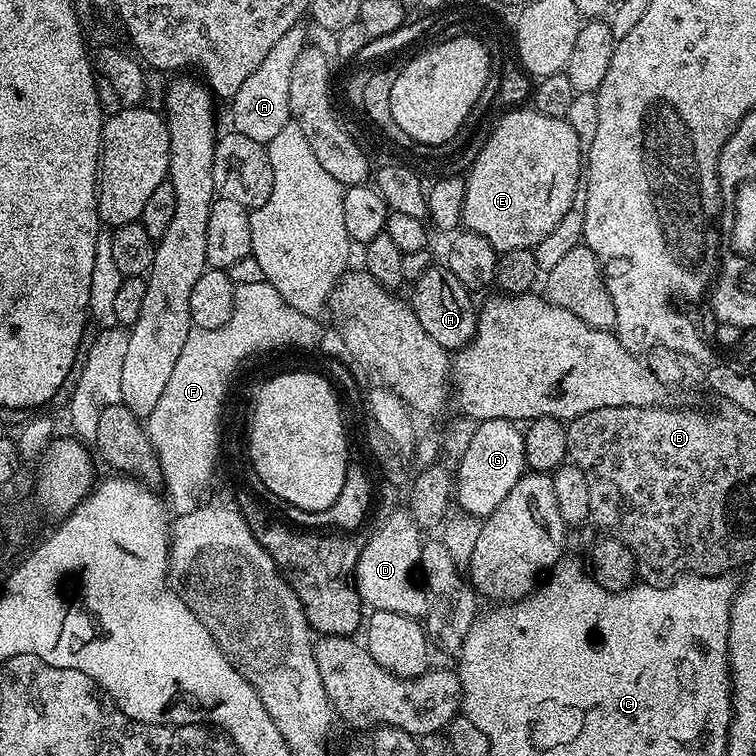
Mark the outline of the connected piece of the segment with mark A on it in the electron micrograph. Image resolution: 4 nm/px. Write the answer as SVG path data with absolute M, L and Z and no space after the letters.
M301 23L291 27L286 34L274 44L270 53L262 60L262 65L242 82L242 86L232 97L233 131L245 134L258 143L267 145L291 121L290 78L293 76L297 56L307 47L308 32Z

